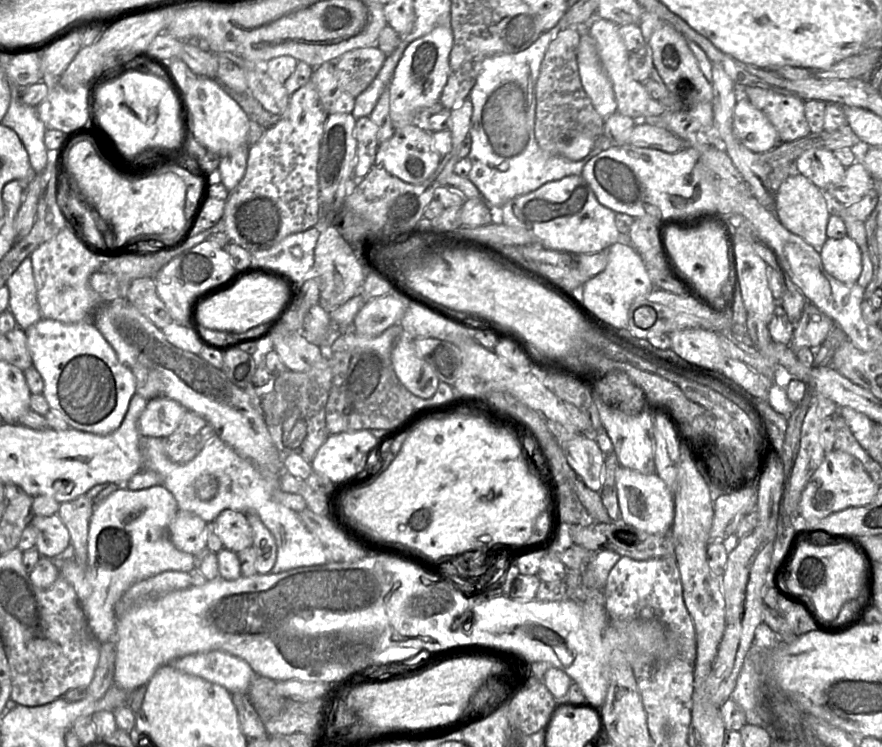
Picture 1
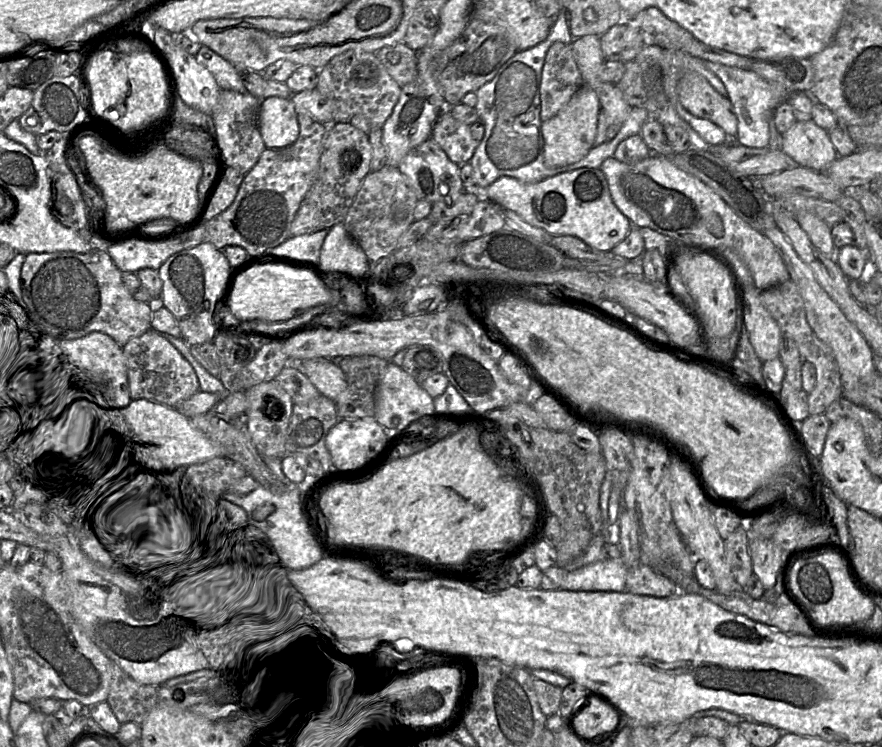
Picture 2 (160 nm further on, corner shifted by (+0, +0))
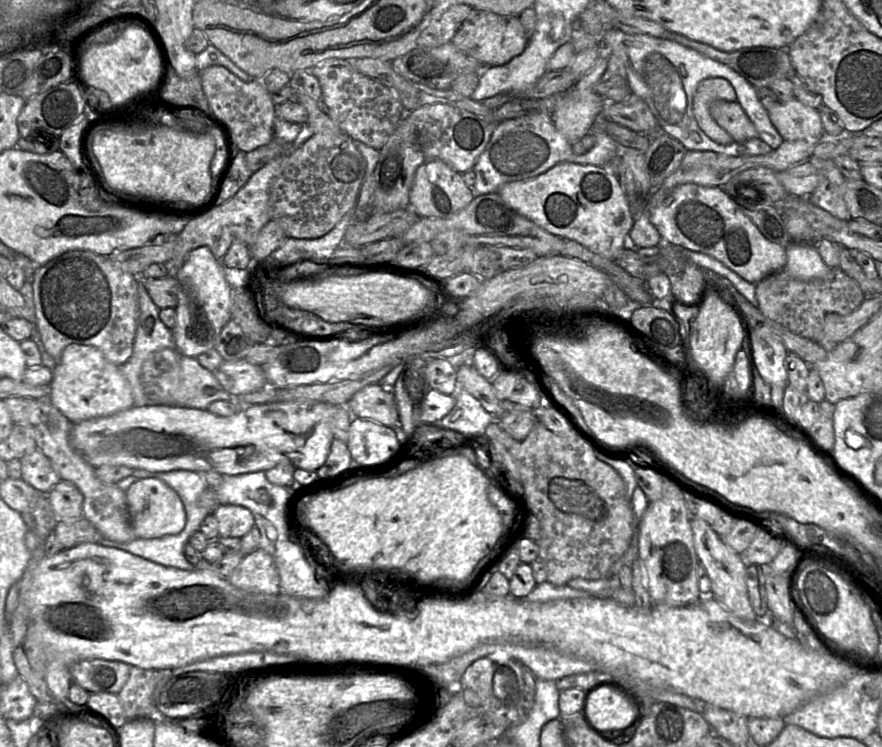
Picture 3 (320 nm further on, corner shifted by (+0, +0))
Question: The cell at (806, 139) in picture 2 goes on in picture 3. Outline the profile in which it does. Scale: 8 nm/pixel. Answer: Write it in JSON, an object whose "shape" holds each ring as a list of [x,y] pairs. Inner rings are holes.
{"shape":[[[793,98],[780,102],[768,110],[771,122],[785,141],[817,140],[826,138],[817,109]]]}

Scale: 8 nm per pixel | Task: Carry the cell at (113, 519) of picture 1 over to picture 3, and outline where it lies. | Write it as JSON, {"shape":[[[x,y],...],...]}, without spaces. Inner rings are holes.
{"shape":[[[156,478],[134,482],[125,492],[130,522],[136,538],[155,539],[180,533],[186,523],[184,505],[179,495]]]}

